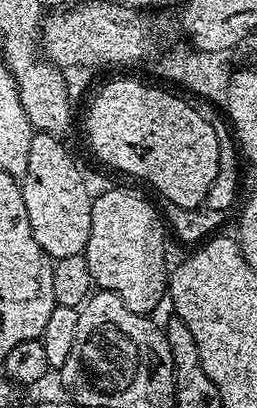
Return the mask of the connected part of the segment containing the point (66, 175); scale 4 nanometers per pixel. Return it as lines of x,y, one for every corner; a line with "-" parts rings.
33,132
30,143
30,159
26,163
26,171
20,181
22,199
26,203
26,215
30,215
30,231
34,235
34,243
46,251
53,259
66,259
66,255
83,253
90,239
90,215
92,214
93,190
88,190
84,182
84,173
76,166
72,153
63,145
61,138
55,133

